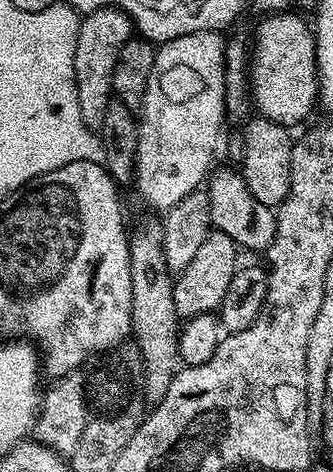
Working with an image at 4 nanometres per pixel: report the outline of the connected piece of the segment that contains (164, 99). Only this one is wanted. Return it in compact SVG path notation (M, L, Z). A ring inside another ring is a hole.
M193 31L172 41L164 41L156 48L153 71L149 75L147 90L138 114L139 138L135 160L134 188L139 188L143 201L155 209L172 209L195 189L208 180L216 164L215 152L219 149L219 136L227 117L225 107L225 51L227 41L222 32Z

